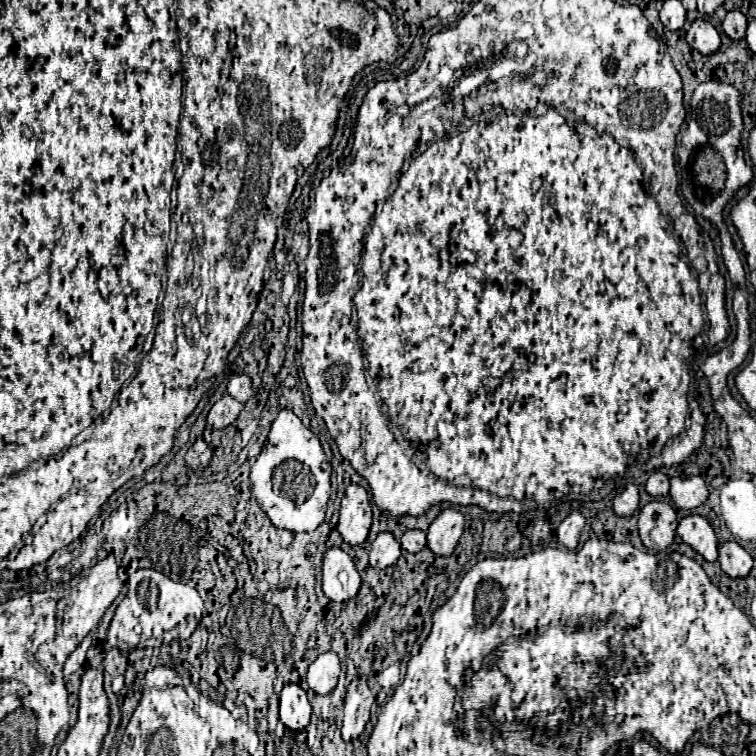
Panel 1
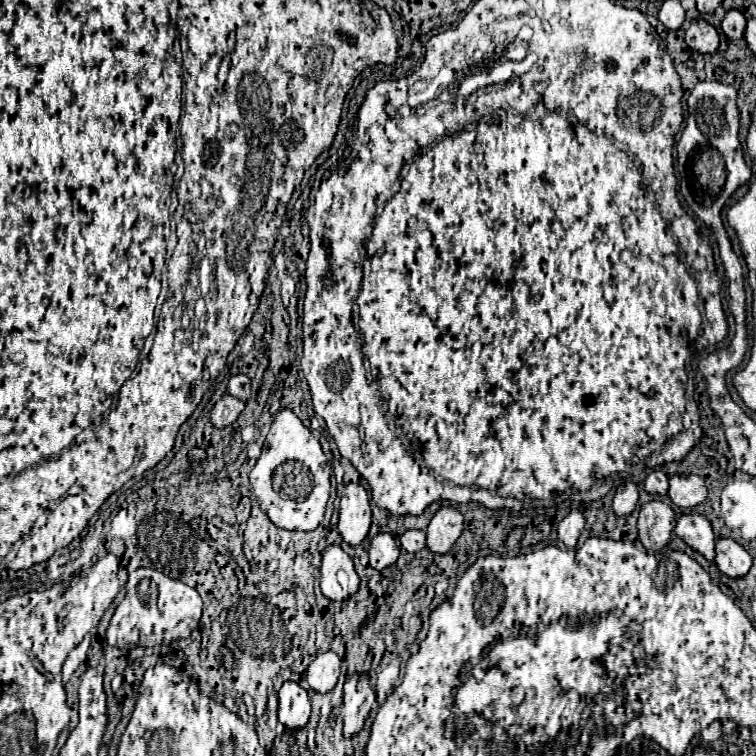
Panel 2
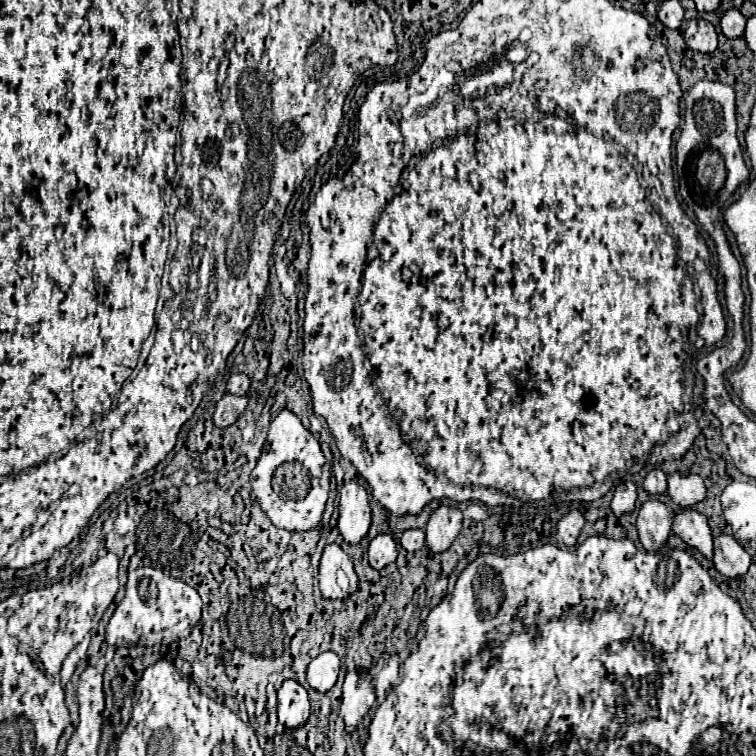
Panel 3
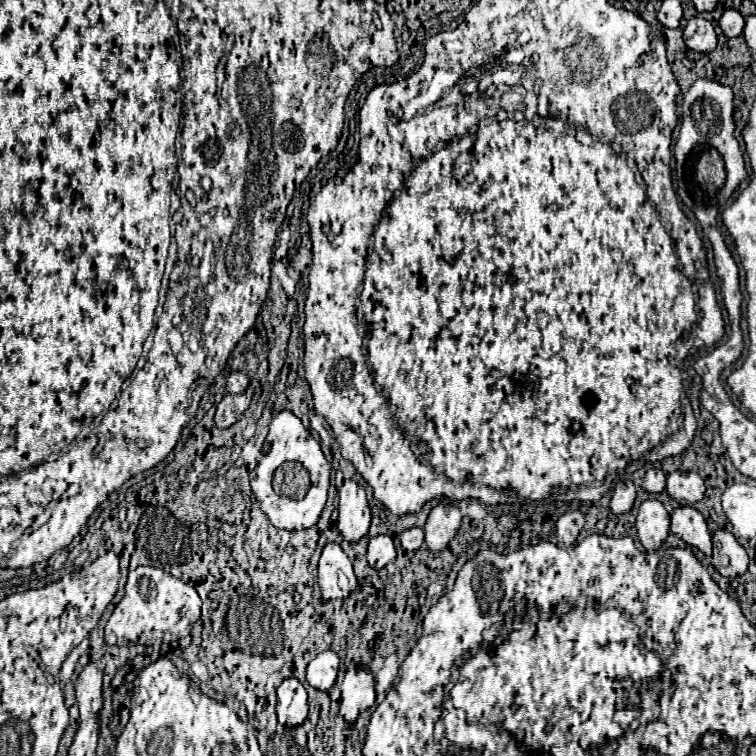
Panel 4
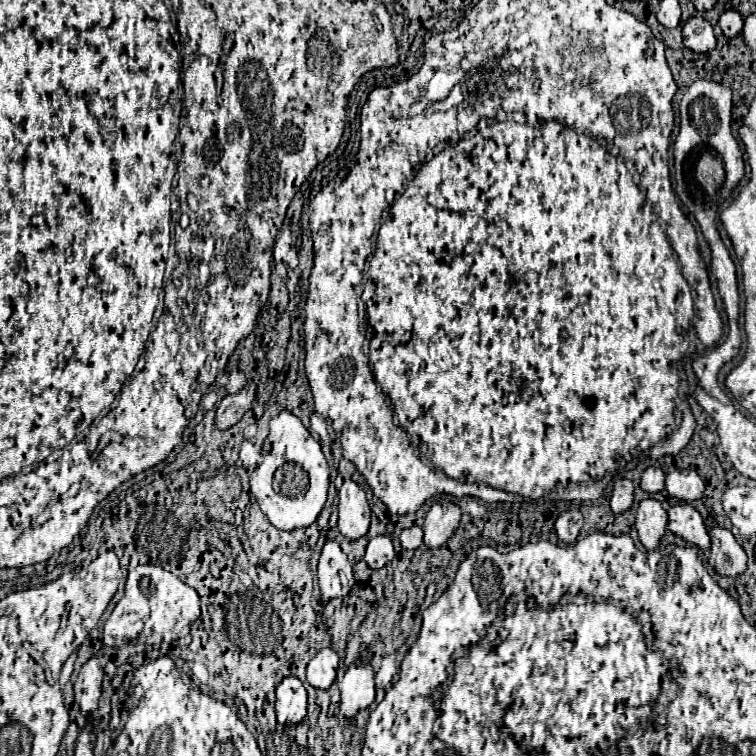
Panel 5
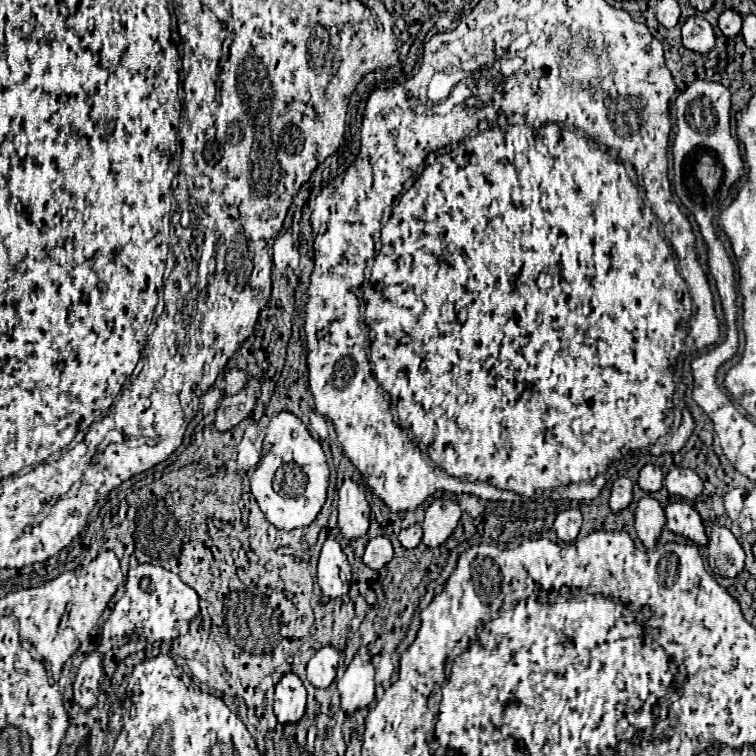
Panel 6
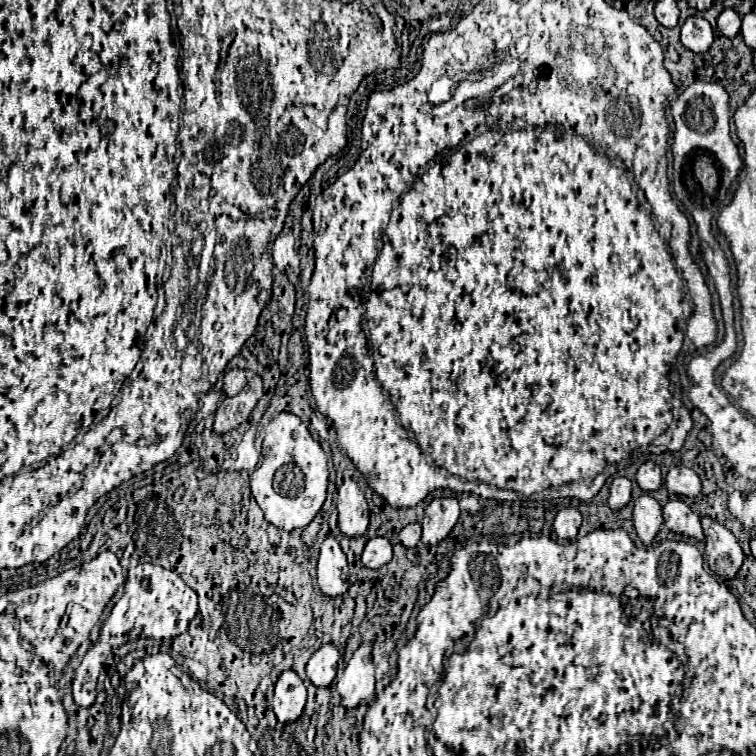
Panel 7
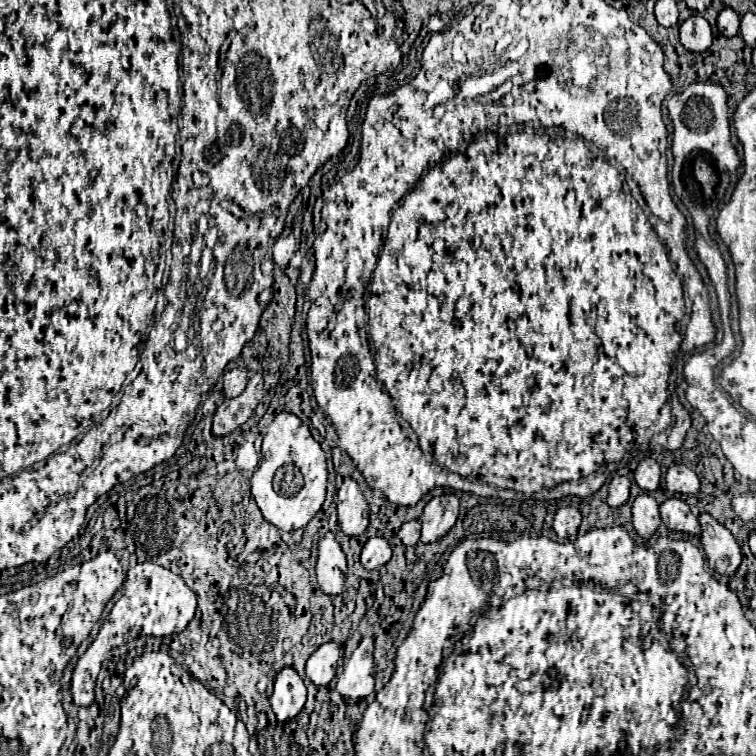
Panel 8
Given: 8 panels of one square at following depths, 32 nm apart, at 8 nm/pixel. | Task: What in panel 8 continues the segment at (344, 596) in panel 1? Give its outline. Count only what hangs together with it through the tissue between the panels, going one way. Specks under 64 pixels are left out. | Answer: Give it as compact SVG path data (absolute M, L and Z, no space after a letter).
M326 532L326 536L318 544L318 562L316 562L318 586L324 594L340 594L344 590L346 580L346 556L336 542L334 532Z

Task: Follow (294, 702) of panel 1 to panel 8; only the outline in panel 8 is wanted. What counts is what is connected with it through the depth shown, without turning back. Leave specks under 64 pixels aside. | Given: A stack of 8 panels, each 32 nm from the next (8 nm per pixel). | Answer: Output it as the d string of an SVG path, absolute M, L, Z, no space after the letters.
M288 666L282 668L274 678L274 692L270 696L272 710L280 722L292 720L306 702L306 686L298 672Z

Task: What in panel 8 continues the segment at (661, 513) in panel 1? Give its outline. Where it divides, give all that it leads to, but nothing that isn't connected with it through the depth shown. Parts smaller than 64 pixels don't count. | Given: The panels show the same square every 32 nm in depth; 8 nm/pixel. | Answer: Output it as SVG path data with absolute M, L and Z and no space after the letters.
M640 494L634 504L632 504L632 524L634 524L634 530L644 538L648 540L658 524L660 524L660 512L658 512L658 502L648 496L648 494Z

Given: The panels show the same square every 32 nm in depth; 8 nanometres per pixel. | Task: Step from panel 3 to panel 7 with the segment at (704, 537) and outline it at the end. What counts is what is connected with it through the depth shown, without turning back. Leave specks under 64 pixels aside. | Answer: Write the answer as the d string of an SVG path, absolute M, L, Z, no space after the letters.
M674 498L674 500L666 502L662 506L662 516L664 516L664 524L672 532L680 532L680 534L692 536L696 540L704 538L702 536L702 526L700 526L700 516L694 514L684 500Z

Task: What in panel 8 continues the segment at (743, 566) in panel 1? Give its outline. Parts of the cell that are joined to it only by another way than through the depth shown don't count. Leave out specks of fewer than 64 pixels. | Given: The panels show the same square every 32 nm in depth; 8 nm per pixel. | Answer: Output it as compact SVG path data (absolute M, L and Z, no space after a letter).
M706 512L698 516L698 522L702 528L700 542L704 546L710 568L716 570L718 574L726 574L726 576L734 574L736 568L740 566L742 550L736 544L730 530L726 530L718 520L714 520Z

